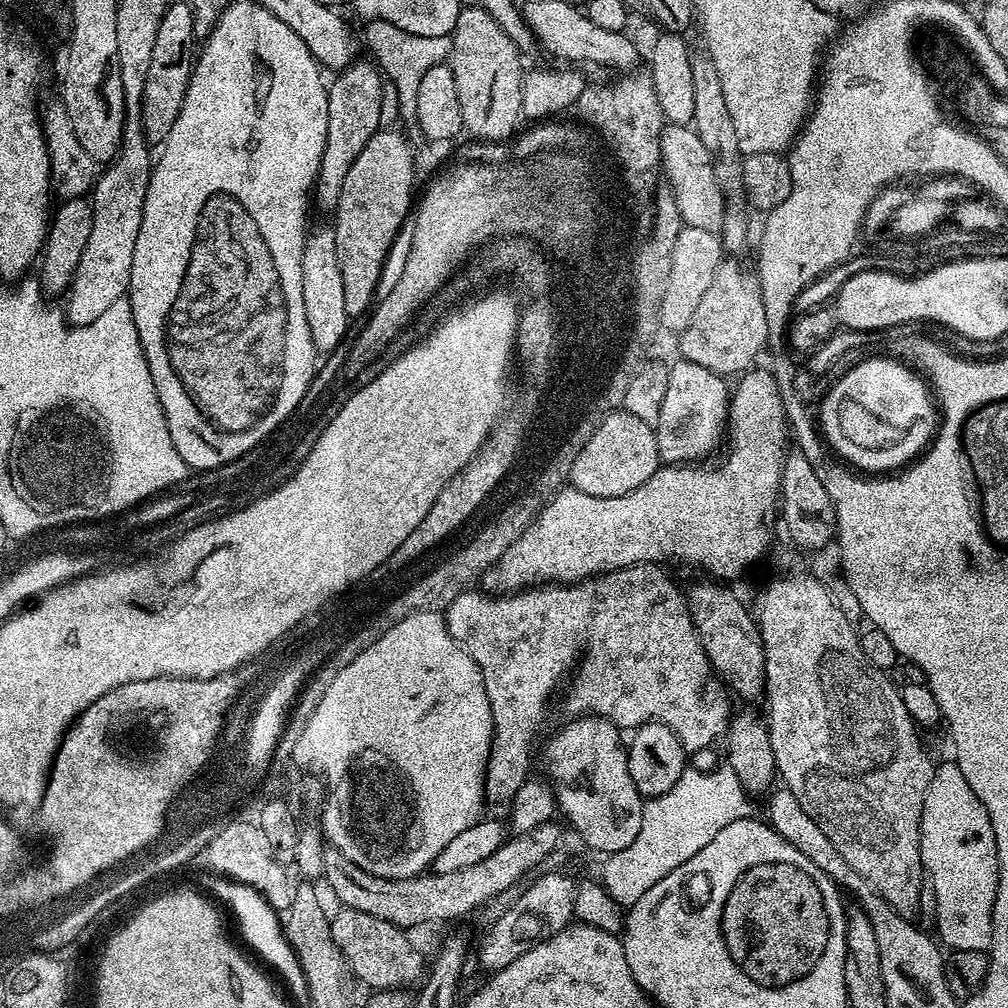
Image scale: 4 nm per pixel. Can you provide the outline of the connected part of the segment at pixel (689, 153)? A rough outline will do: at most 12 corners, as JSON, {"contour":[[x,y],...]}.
{"contour":[[695,127],[659,129],[681,221],[719,233],[724,192]]}

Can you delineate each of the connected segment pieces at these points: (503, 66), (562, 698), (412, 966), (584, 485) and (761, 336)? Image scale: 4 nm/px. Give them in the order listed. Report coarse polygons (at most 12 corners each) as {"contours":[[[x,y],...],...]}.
{"contours":[[[460,9],[450,43],[464,132],[508,140],[524,116],[521,49]],[[656,564],[465,590],[448,633],[492,711],[507,805],[555,716],[665,724],[734,708]],[[339,907],[331,933],[375,991],[417,982],[426,960],[396,925]],[[609,411],[570,484],[598,498],[638,490],[662,461],[655,427]],[[725,259],[679,355],[719,376],[749,371],[768,342],[759,276]]]}

